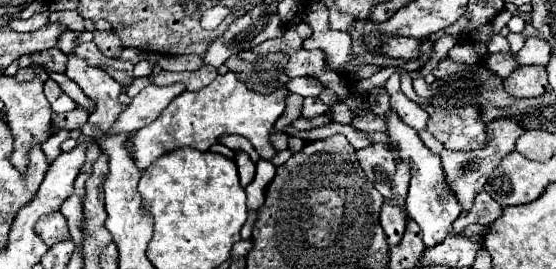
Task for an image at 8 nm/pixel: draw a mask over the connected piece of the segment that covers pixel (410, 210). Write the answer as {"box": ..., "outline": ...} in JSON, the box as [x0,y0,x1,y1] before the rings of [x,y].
{"box":[369,88,463,248],"outline":[[[375,88],[369,92],[369,102],[371,102],[371,110],[379,116],[383,116],[387,120],[387,128],[389,128],[389,138],[399,146],[399,158],[409,158],[409,164],[413,166],[413,178],[409,184],[409,194],[405,198],[405,210],[409,214],[411,220],[415,220],[421,226],[421,234],[423,234],[423,242],[427,248],[441,244],[449,232],[453,222],[461,216],[463,208],[459,206],[459,200],[455,196],[455,192],[449,188],[447,180],[445,180],[445,172],[441,166],[441,158],[431,154],[421,138],[417,136],[417,132],[409,126],[405,126],[397,114],[393,114],[393,110],[389,108],[389,94],[383,88]]]}

